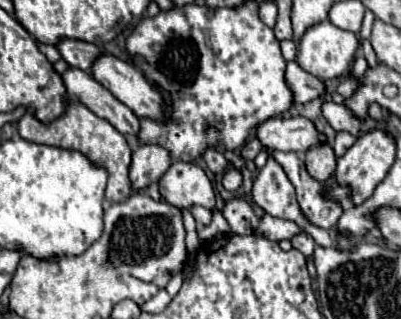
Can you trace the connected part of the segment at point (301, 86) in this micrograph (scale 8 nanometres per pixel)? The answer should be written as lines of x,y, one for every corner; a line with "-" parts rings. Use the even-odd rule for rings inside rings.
294,60
288,62
286,80
294,92
294,102
304,104
304,102
310,102
314,98
322,98
326,94
326,84
320,78
304,72

